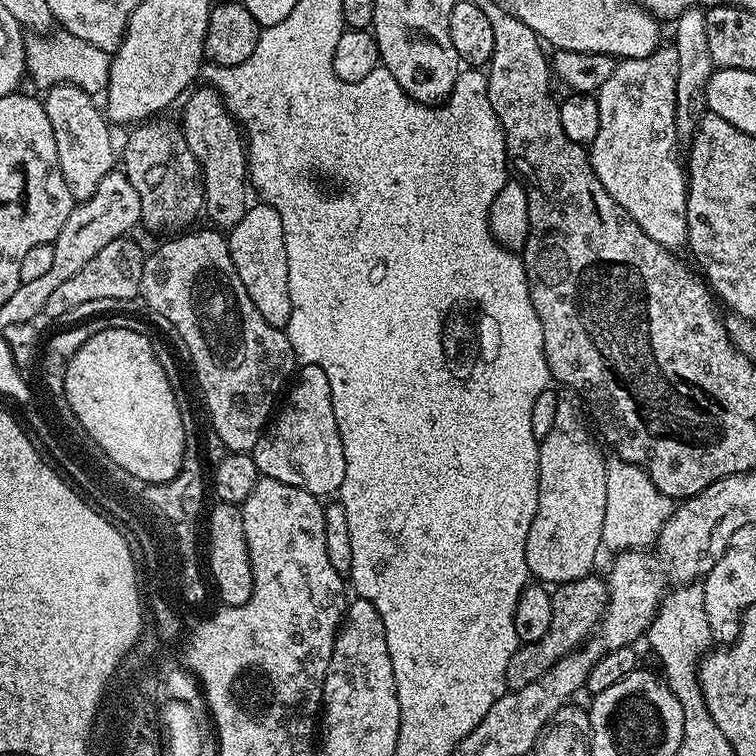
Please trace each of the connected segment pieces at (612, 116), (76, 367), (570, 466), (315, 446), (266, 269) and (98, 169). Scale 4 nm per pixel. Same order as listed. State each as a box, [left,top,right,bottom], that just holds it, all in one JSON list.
[[590,46,688,250],[64,326,186,484],[526,394,608,586],[250,364,346,498],[227,202,290,329],[42,84,118,202]]

